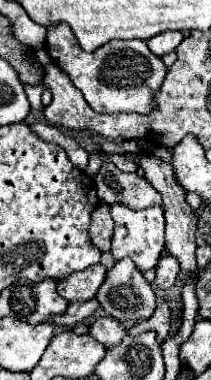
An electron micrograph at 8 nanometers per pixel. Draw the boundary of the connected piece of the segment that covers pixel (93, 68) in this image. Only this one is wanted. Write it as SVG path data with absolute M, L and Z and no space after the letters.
M49 26L45 48L51 60L69 74L71 82L81 90L87 104L101 114L139 112L147 114L153 108L153 92L161 88L167 74L165 64L155 56L143 40L111 40L95 52L85 52L77 44L69 26Z

